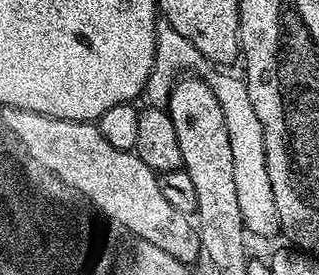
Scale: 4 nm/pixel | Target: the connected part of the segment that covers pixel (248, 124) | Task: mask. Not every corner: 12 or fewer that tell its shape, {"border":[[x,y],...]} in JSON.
{"border":[[161,20],[143,91],[161,108],[179,72],[215,92],[226,118],[242,224],[281,234],[263,124],[244,77],[224,74]]}

